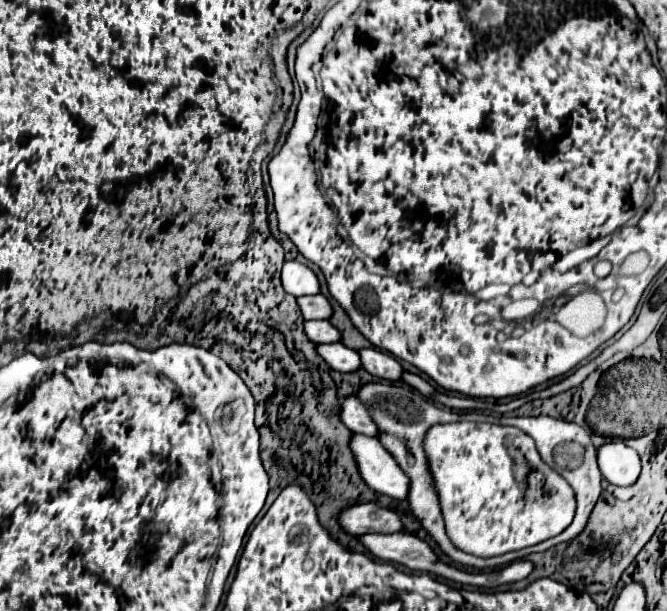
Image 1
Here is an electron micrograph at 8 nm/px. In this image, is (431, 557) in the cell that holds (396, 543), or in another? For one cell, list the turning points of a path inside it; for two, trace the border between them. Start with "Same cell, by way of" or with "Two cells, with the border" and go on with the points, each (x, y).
Same cell, by way of (414, 547)

